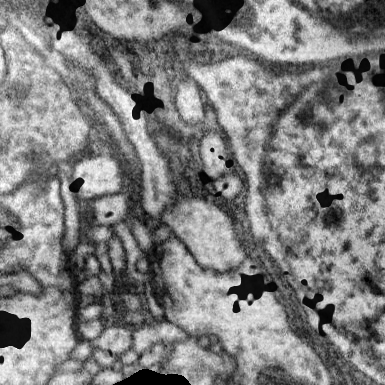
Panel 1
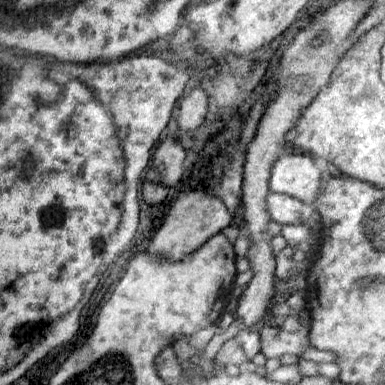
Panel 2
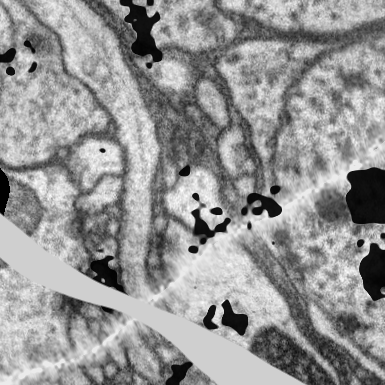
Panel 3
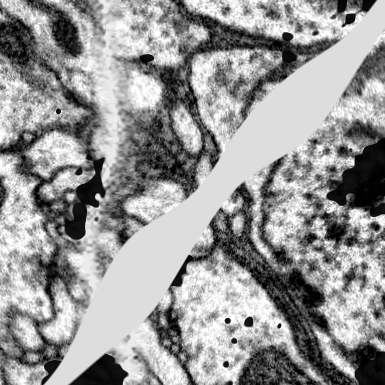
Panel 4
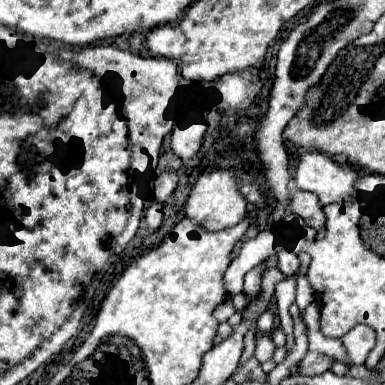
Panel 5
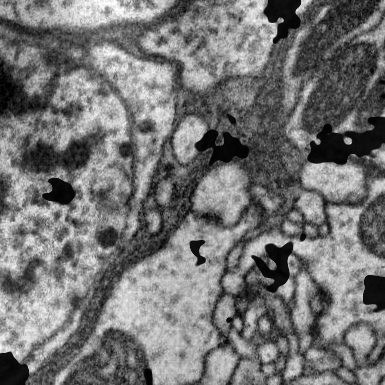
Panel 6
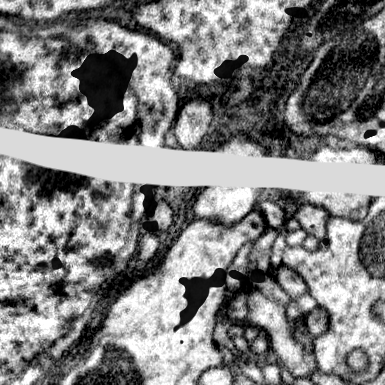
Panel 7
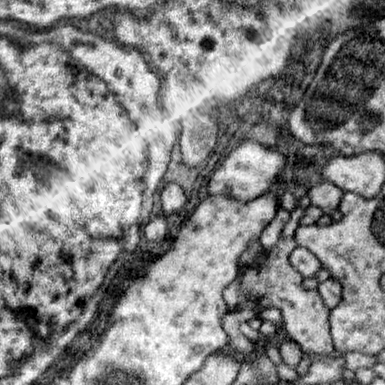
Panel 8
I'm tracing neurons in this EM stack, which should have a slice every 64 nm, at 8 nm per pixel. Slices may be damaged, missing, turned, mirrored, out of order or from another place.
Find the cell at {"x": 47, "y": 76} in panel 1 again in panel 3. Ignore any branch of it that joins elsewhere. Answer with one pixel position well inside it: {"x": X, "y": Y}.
{"x": 38, "y": 110}

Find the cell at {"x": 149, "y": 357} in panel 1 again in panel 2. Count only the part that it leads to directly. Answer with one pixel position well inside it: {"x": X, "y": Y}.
{"x": 230, "y": 353}

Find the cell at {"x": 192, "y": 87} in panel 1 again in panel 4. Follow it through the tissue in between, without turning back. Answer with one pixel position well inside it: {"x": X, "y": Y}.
{"x": 188, "y": 133}

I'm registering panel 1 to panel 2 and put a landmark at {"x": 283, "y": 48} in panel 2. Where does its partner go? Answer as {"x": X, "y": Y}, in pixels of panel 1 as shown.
{"x": 101, "y": 48}

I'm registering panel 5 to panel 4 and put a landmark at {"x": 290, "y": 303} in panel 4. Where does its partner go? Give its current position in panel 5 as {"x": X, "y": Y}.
{"x": 98, "y": 290}

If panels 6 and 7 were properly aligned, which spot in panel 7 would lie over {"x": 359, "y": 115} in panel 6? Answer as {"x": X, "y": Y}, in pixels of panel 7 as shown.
{"x": 360, "y": 105}

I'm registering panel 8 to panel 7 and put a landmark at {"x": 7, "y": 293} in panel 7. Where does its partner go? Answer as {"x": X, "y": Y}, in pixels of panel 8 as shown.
{"x": 17, "y": 269}

